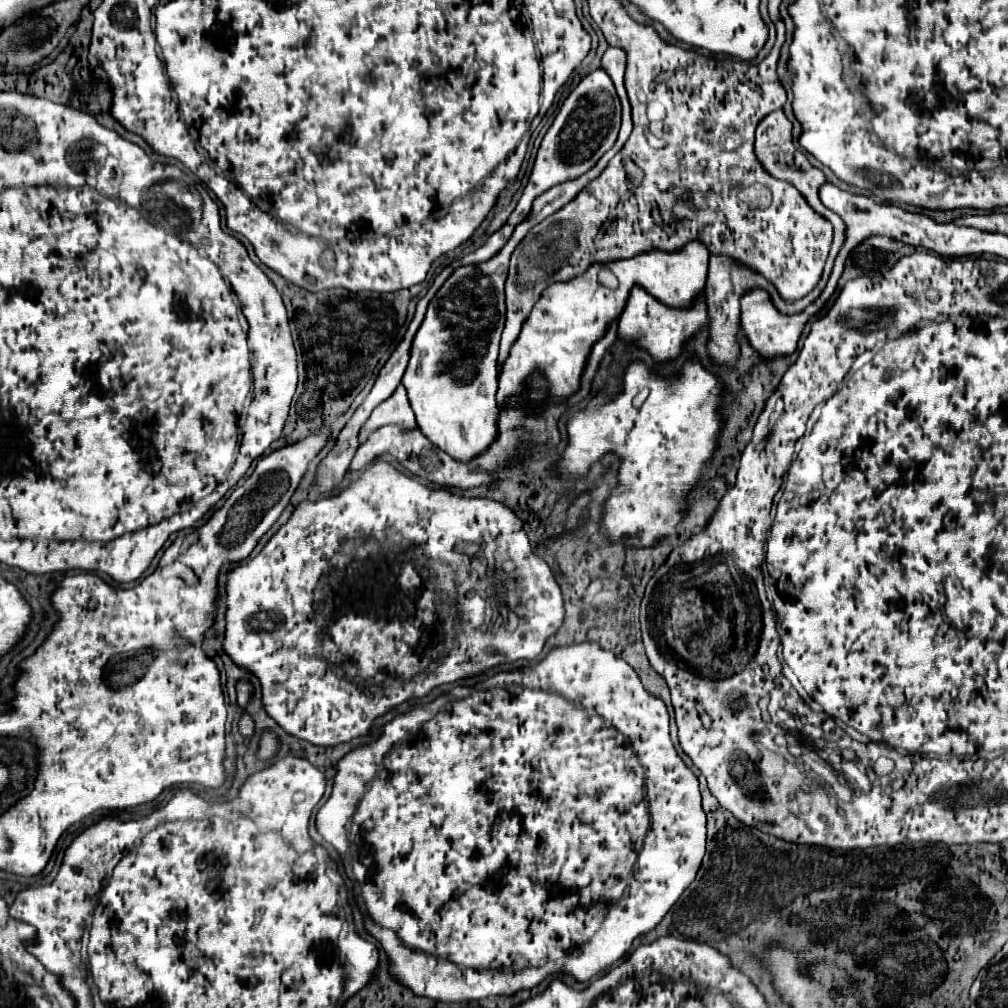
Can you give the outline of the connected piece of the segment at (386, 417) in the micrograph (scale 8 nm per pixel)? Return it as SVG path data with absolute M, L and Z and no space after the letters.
M399 386L391 398L387 398L381 406L377 406L373 410L371 418L361 428L359 440L363 442L371 432L375 432L375 430L379 430L381 426L387 426L387 424L401 424L401 426L407 426L407 428L417 428L415 414L409 406L409 400L407 400L403 386Z

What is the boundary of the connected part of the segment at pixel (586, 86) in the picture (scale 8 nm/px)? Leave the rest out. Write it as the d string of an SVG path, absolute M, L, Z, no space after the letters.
M599 68L591 74L587 74L573 88L573 92L567 96L567 100L563 102L559 114L555 116L553 126L547 130L547 134L541 142L541 148L539 148L537 158L535 158L533 172L529 176L529 182L523 190L523 196L521 196L517 208L509 216L509 220L495 234L491 234L489 240L479 250L475 250L473 254L463 256L453 266L457 268L457 266L467 266L467 264L479 264L479 262L485 262L485 260L493 258L505 246L505 242L513 234L515 226L521 220L527 218L533 200L539 194L543 194L545 190L549 190L551 186L563 184L567 180L575 180L581 174L585 174L587 170L591 170L597 164L597 160L615 144L619 128L621 128L621 102L619 102L619 96L615 92L613 80L609 78L609 74L603 68Z

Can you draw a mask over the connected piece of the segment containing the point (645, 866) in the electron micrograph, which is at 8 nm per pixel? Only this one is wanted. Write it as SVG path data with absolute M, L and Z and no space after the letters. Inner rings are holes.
M595 642L563 646L563 648L551 650L545 656L545 660L541 660L535 668L521 672L519 684L521 684L521 688L529 688L529 690L509 692L509 688L495 688L495 686L509 686L509 684L517 684L517 672L495 674L493 678L487 678L485 682L481 682L477 686L477 688L493 688L493 690L473 690L469 696L458 700L458 694L463 694L465 690L455 688L453 692L440 695L435 699L435 702L431 702L427 706L417 706L405 716L395 716L383 728L383 736L379 740L349 752L339 762L331 798L323 804L323 808L317 814L317 832L329 844L333 844L339 854L345 854L345 851L349 850L349 838L351 838L351 852L349 852L351 864L353 864L353 872L361 884L361 894L365 898L367 914L375 922L381 922L381 926L379 924L369 926L367 922L365 922L365 926L383 944L385 952L389 954L391 972L397 978L401 978L405 982L405 986L409 986L415 994L421 994L421 996L427 996L433 1000L441 1000L441 1002L465 1002L465 1000L481 1000L485 996L495 996L495 994L515 994L517 990L537 986L547 974L553 974L553 972L567 972L567 974L575 976L579 982L589 980L591 976L599 974L603 968L615 964L631 948L631 944L637 936L653 930L663 920L663 916L677 902L677 898L683 894L683 890L695 880L695 874L701 866L701 858L705 854L705 812L701 810L699 782L697 782L695 774L685 766L685 762L677 756L677 750L669 736L669 714L667 714L665 704L659 698L645 692L639 676L623 658L613 656L613 652L601 650ZM641 766L645 768L645 800L643 800L643 770L641 770ZM467 966L477 966L477 968L505 966L509 970L505 970L505 968L477 970L477 968L467 968Z

